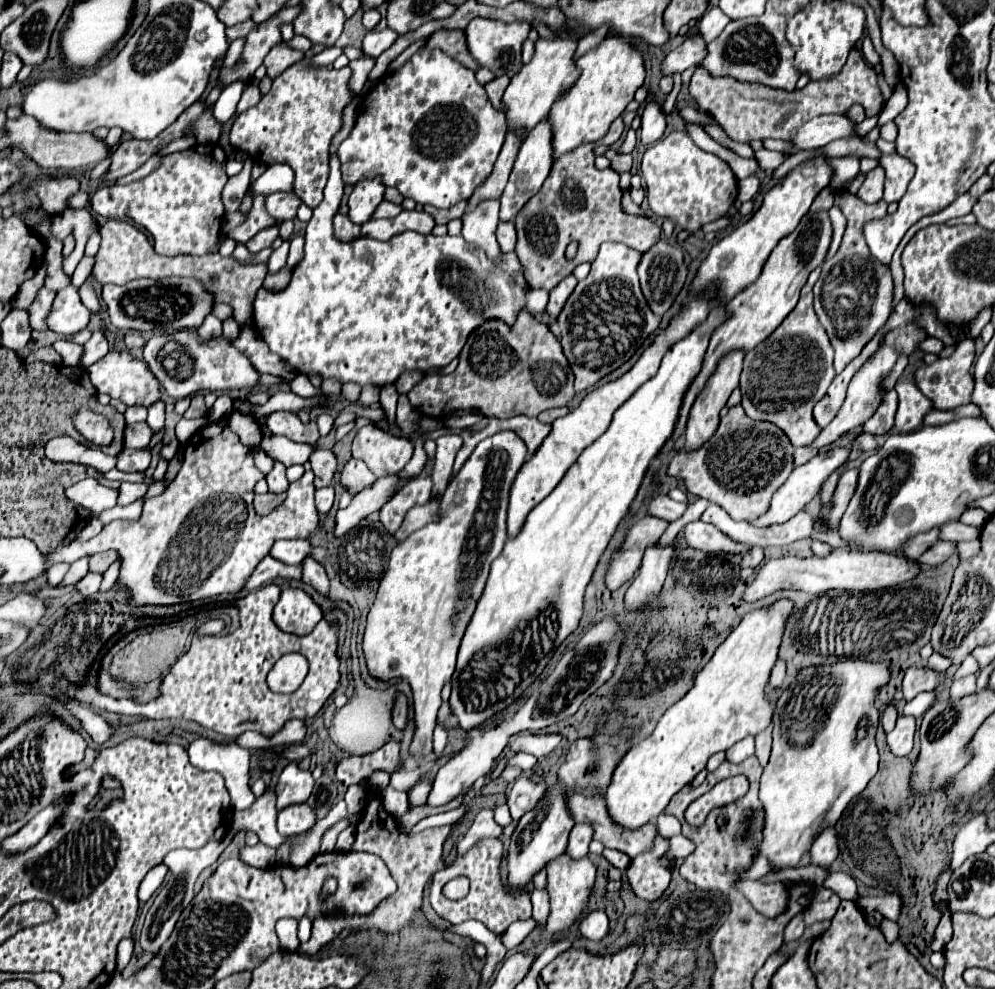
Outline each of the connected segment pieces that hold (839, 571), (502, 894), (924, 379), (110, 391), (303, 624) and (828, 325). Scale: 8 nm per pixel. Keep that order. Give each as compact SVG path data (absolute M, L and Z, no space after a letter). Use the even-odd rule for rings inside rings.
M833 549L829 555L825 557L779 557L779 559L771 559L767 563L761 565L759 573L755 575L753 583L745 589L743 593L743 601L747 603L755 603L767 595L773 595L777 591L785 591L785 589L791 589L791 591L805 591L805 593L813 593L813 595L821 595L821 593L827 593L831 589L841 589L841 591L849 591L849 589L855 589L856 592L877 591L885 589L885 587L891 587L891 585L899 585L911 577L915 577L919 573L919 565L911 565L905 557L899 557L895 553L881 553L881 551L849 551L849 549Z
M481 839L479 845L473 845L465 855L457 855L445 869L437 871L433 875L433 883L431 883L431 907L437 911L439 917L447 919L451 925L463 923L467 919L477 919L481 923L485 923L485 927L497 935L503 935L507 931L507 927L513 921L519 919L529 919L531 917L531 901L529 901L529 893L521 891L521 893L507 893L503 881L501 881L501 859L505 855L503 849L503 841L501 839ZM455 877L467 877L471 883L471 889L467 893L465 899L459 901L451 901L447 897L443 897L443 885Z
M967 335L957 343L957 349L953 351L951 357L937 359L933 365L921 365L915 371L915 385L921 389L921 393L925 393L933 401L935 409L949 411L953 407L967 405L973 393L973 377L971 377L973 359L975 359L975 339Z
M109 351L101 361L93 363L87 371L97 393L107 393L109 397L123 401L127 407L131 405L151 407L161 399L159 381L155 381L155 375L151 375L151 371L147 369L147 363L133 357L129 351Z
M283 589L273 609L273 621L281 631L307 635L323 619L319 605L301 589Z
M847 191L837 193L835 197L835 205L841 207L843 215L847 217L847 229L843 235L843 243L839 247L839 251L835 253L835 257L829 261L829 269L839 267L839 281L837 285L843 287L843 279L857 285L857 293L843 293L839 289L839 293L823 293L823 283L829 277L831 271L825 271L825 275L817 281L815 285L815 313L821 321L821 325L825 327L831 345L835 349L835 373L841 373L841 369L845 369L859 353L861 349L873 339L873 335L883 327L883 323L887 321L889 313L891 313L891 301L893 301L893 277L889 267L885 267L883 263L875 261L875 257L871 257L867 243L863 241L861 235L861 227L871 221L871 219L883 219L887 215L887 203L879 201L875 205L867 205L861 199L857 199L857 195L851 195Z

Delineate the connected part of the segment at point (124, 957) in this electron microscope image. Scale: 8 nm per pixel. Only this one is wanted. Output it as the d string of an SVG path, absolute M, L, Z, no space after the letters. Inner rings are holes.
M127 937L117 947L117 971L123 971L125 969L125 965L131 959L131 955L133 955L133 939Z

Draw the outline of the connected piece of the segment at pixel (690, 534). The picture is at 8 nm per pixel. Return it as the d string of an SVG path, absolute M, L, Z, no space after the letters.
M695 521L685 527L685 541L689 547L699 549L707 555L745 555L751 551L749 545L735 543L725 533L721 533L715 525Z

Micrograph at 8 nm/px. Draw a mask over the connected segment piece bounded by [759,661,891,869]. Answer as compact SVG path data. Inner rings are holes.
M843 661L843 663L835 663L823 667L821 676L830 675L838 680L839 693L837 693L837 705L831 707L829 717L823 721L821 731L809 741L809 745L805 747L795 747L791 745L779 731L781 725L780 707L786 707L793 696L793 689L786 689L776 703L776 709L773 716L773 751L771 751L771 759L769 765L763 771L761 777L761 791L759 791L759 799L765 807L765 829L763 829L763 843L759 849L759 855L765 855L777 869L783 867L793 867L799 863L801 855L811 847L813 843L813 833L815 829L823 823L829 821L829 825L835 825L837 819L841 817L841 813L845 811L845 807L851 803L853 797L857 797L867 783L875 777L877 773L877 763L879 763L879 753L877 753L877 745L875 745L875 731L877 731L877 719L879 713L875 709L875 697L879 693L879 689L883 689L891 677L891 665L887 661Z

